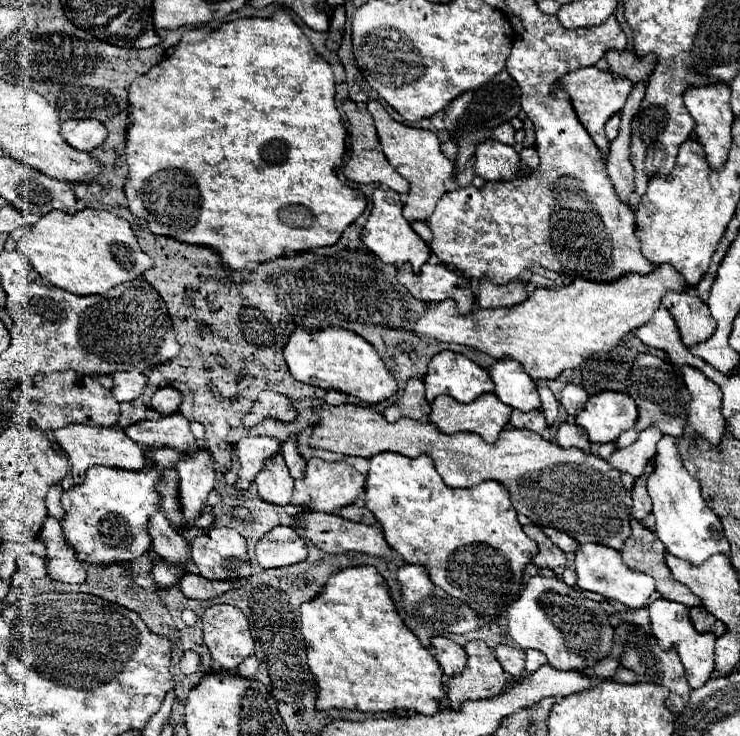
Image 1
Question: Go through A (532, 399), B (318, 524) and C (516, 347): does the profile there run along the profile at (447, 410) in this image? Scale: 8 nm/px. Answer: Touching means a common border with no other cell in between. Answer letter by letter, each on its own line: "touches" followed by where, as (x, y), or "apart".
A: touches (502, 401)
B: apart
C: apart

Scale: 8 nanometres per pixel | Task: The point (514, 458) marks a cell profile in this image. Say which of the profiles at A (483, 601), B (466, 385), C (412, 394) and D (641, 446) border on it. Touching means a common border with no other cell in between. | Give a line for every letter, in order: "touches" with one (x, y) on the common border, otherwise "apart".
A: touches (444, 481)
B: apart
C: touches (402, 417)
D: touches (612, 467)

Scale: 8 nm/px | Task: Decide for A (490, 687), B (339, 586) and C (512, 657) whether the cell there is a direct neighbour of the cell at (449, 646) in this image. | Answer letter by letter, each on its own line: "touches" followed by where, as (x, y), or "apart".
A: touches (464, 665)
B: touches (436, 660)
C: apart

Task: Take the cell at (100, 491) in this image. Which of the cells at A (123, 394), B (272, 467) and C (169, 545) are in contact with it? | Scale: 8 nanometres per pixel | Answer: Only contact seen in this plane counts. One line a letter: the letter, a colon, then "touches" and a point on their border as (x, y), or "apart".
A: apart
B: apart
C: touches (147, 530)

